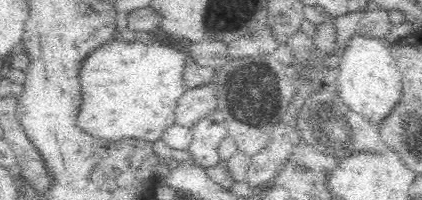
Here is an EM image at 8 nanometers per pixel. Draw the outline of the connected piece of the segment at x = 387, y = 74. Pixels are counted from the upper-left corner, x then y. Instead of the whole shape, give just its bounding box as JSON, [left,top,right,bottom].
[330,37,401,126]

